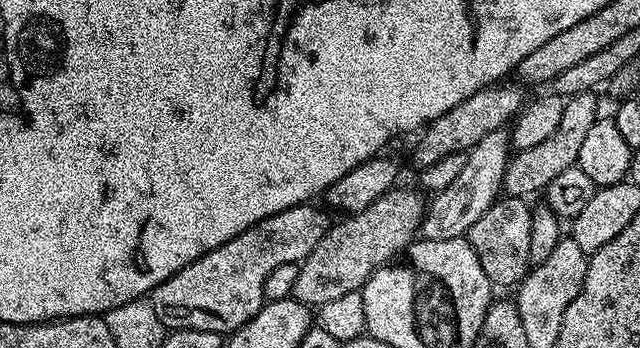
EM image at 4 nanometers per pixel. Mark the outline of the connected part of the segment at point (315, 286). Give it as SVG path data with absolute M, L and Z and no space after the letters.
M401 187L391 188L365 210L346 216L344 222L334 222L300 263L292 298L318 307L342 294L362 290L377 268L398 258L414 242L425 210L422 194L417 193Z

